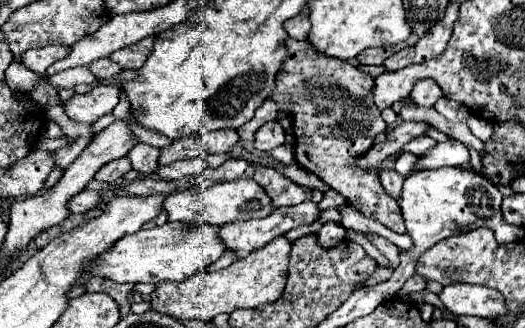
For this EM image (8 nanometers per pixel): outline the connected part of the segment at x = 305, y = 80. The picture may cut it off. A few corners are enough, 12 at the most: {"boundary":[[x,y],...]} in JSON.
{"boundary":[[287,38],[267,100],[297,164],[363,216],[407,230],[379,174],[373,78]]}

